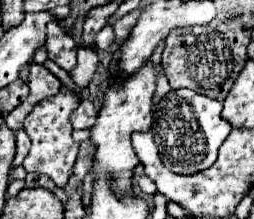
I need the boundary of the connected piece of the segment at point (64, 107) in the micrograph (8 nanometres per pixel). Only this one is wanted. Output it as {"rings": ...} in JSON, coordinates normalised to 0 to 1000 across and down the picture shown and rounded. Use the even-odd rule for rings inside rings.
{"rings":[[[244,393],[220,438],[157,457],[157,475],[142,475],[142,493],[94,548],[94,594],[126,639],[126,676],[110,712],[94,721],[87,758],[102,767],[102,785],[157,785],[157,795],[197,804],[205,831],[236,858],[260,849],[283,795],[291,731],[307,712],[307,648],[283,639],[283,575],[268,548],[276,511],[307,484],[307,466],[315,466],[307,438],[276,402]]]}

